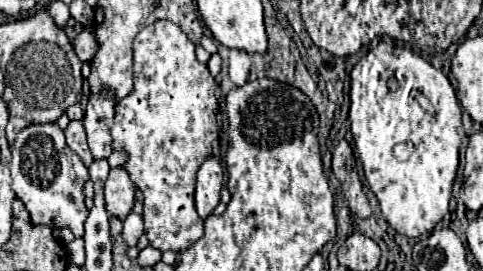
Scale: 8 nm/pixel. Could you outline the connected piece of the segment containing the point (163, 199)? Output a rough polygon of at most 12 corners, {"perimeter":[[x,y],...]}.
{"perimeter":[[174,22],[134,38],[112,150],[158,250],[204,234],[216,80]]}

